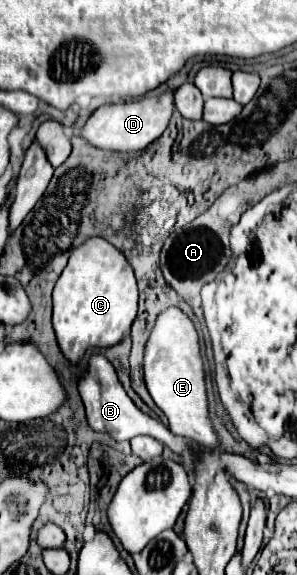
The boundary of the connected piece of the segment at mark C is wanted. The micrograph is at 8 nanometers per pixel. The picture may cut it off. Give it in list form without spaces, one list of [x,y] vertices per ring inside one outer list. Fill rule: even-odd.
[[[89,238],[69,256],[53,290],[53,326],[69,362],[83,358],[87,348],[113,346],[137,316],[137,280],[127,258],[105,238]]]

